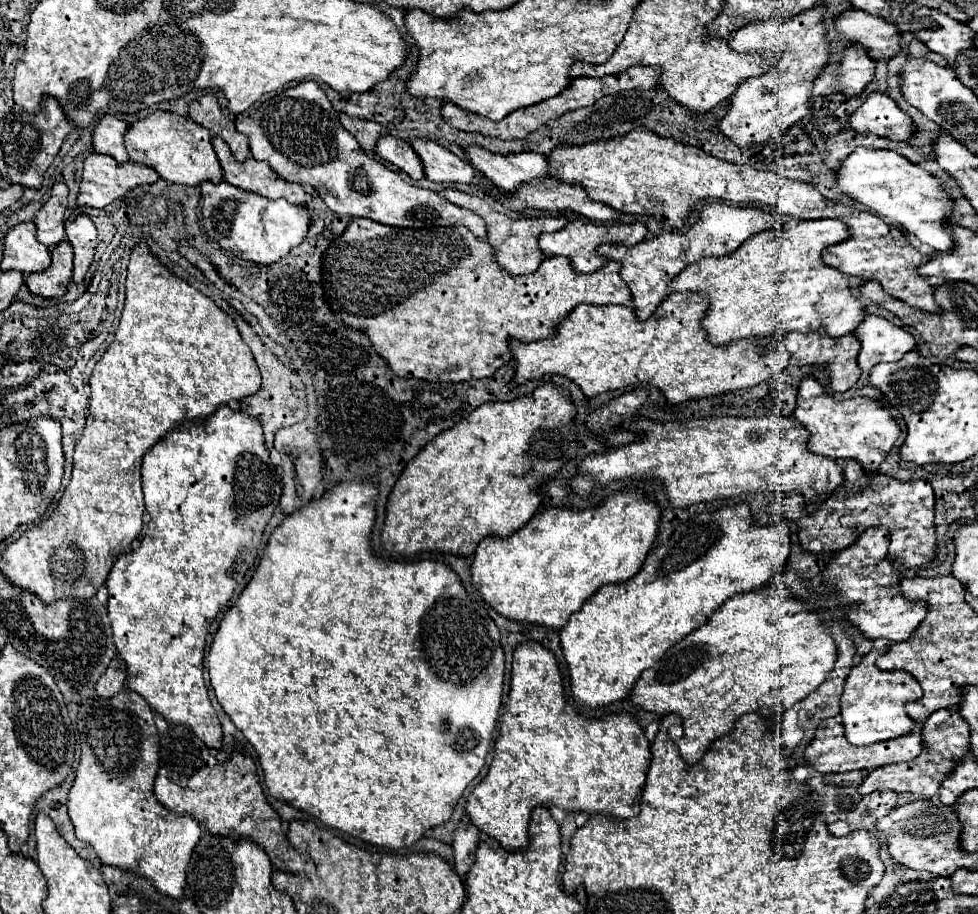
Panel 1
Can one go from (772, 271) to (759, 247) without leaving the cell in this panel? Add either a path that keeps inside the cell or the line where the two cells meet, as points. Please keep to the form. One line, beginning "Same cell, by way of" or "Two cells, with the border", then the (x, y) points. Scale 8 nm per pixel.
Same cell, by way of (763, 269)

